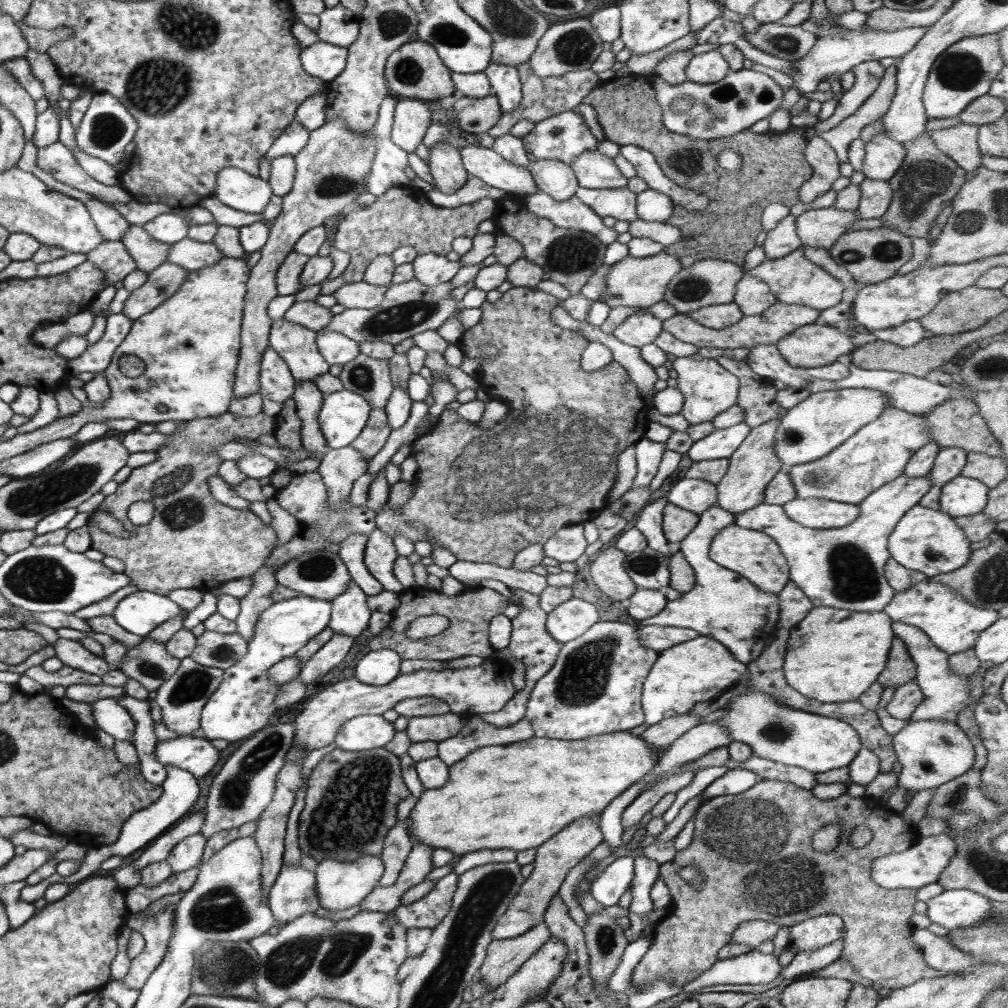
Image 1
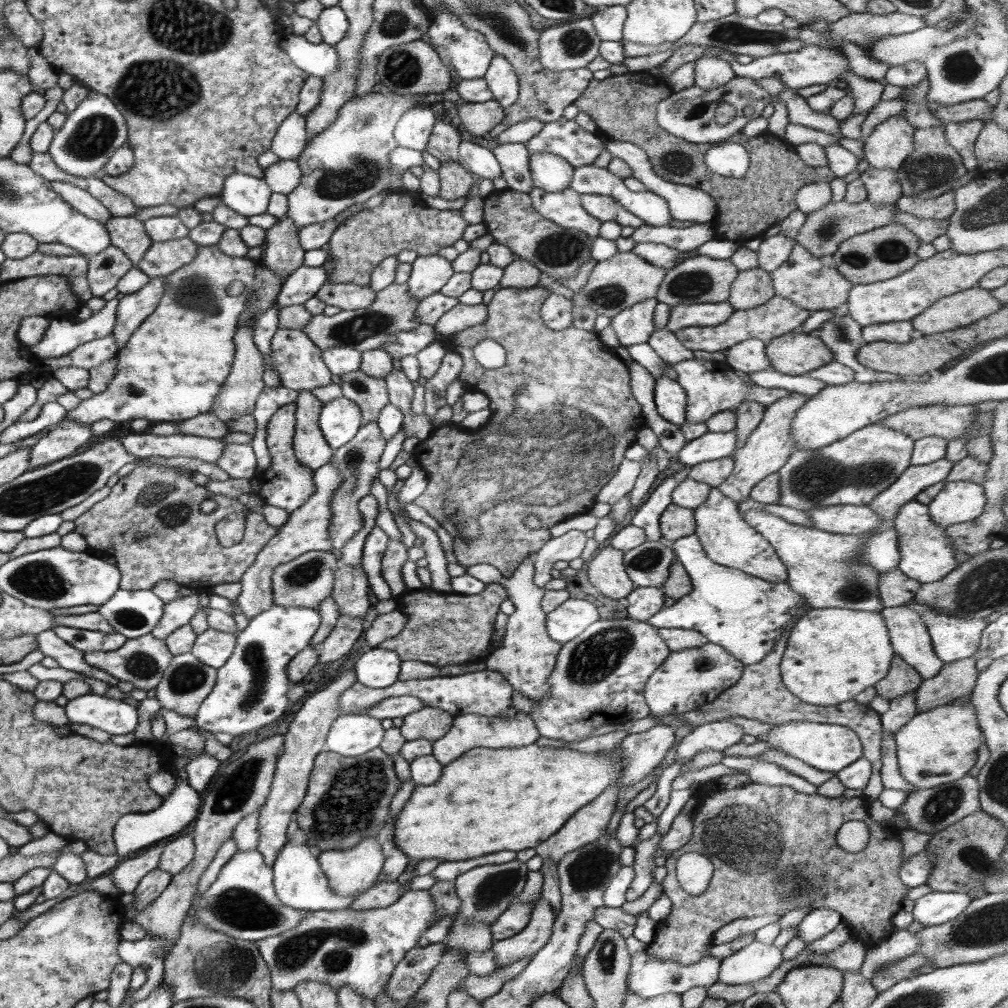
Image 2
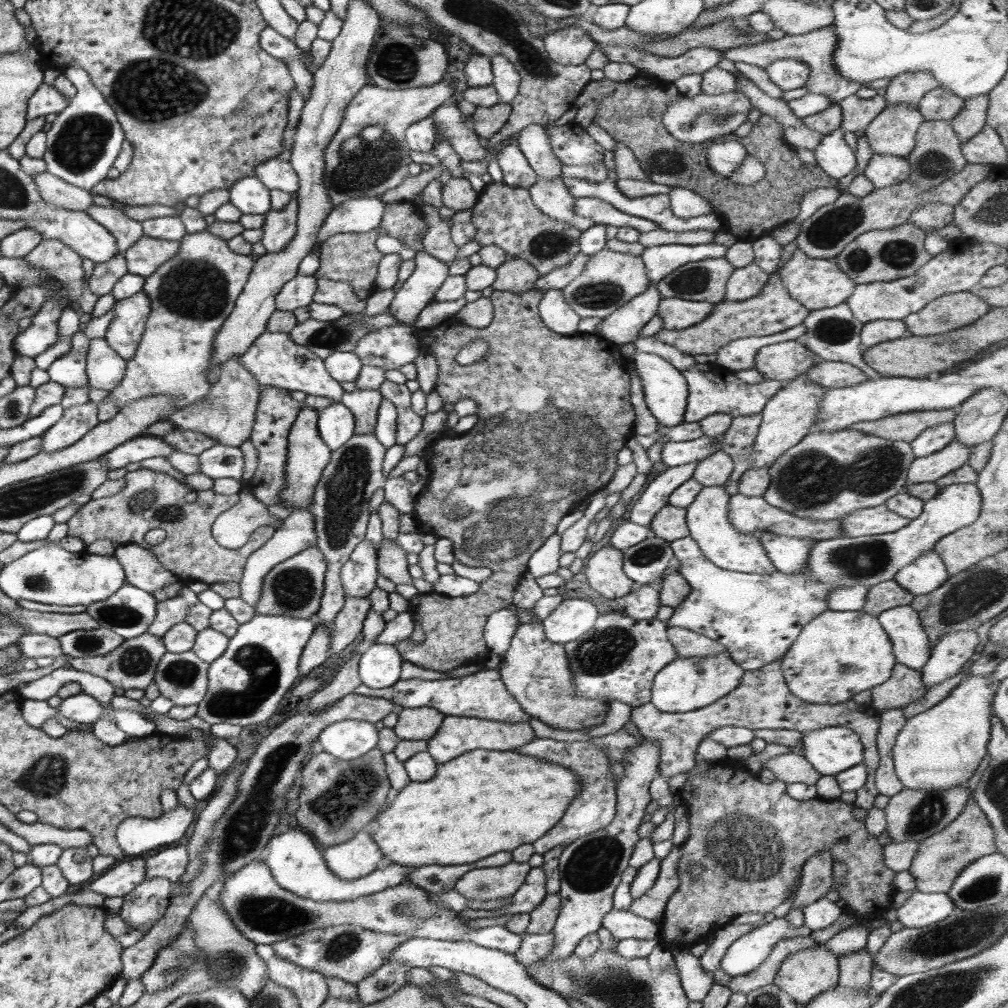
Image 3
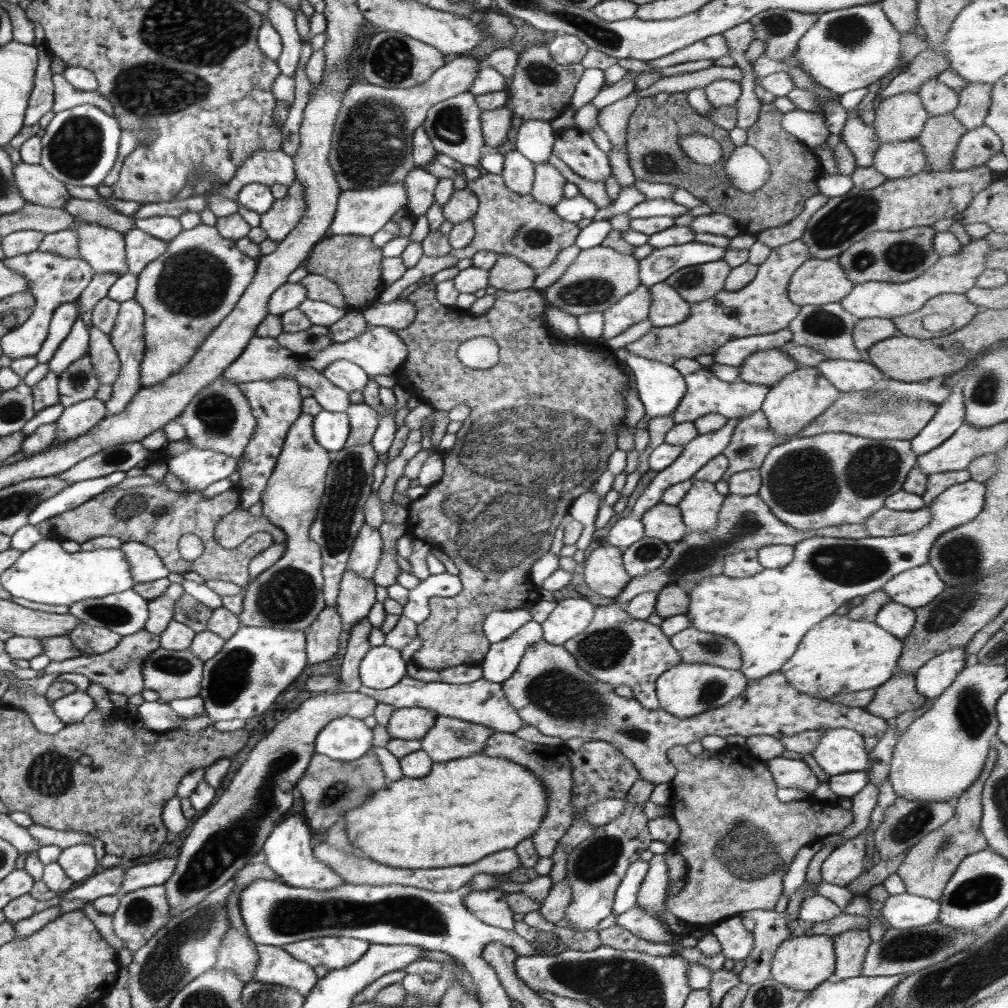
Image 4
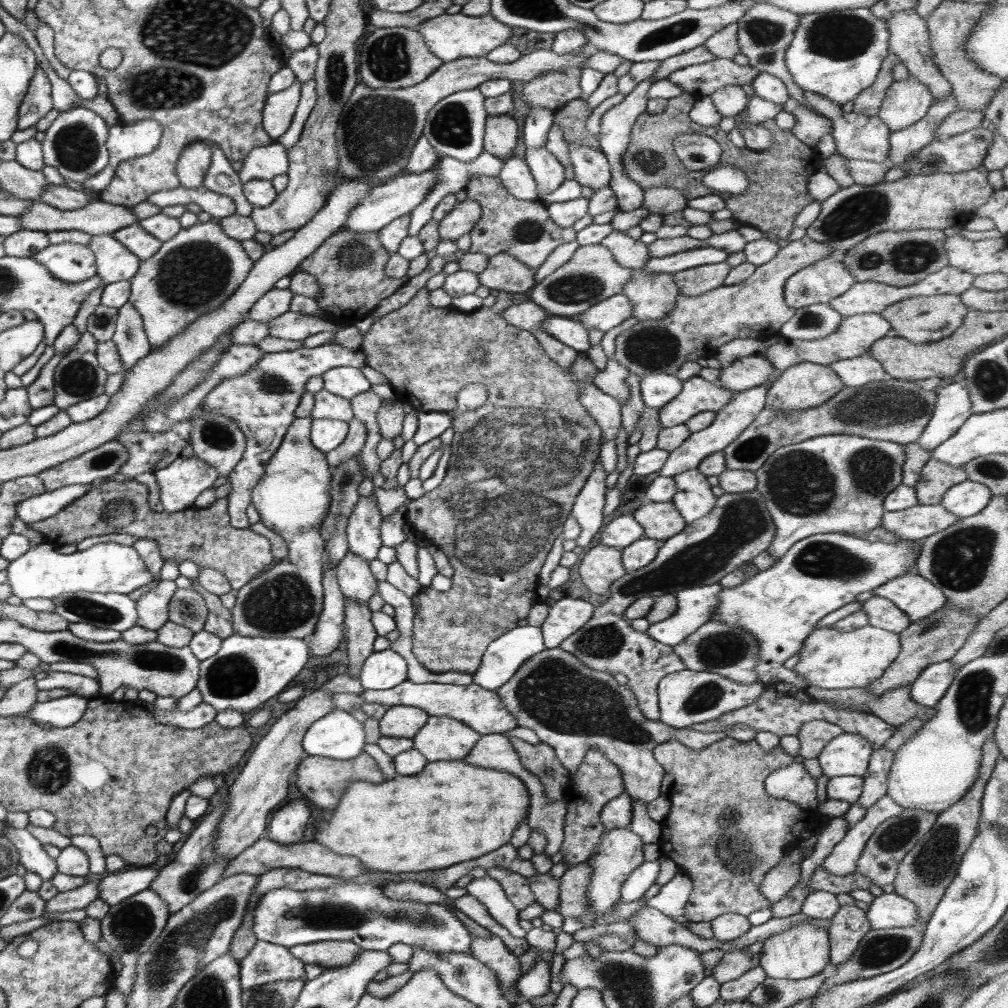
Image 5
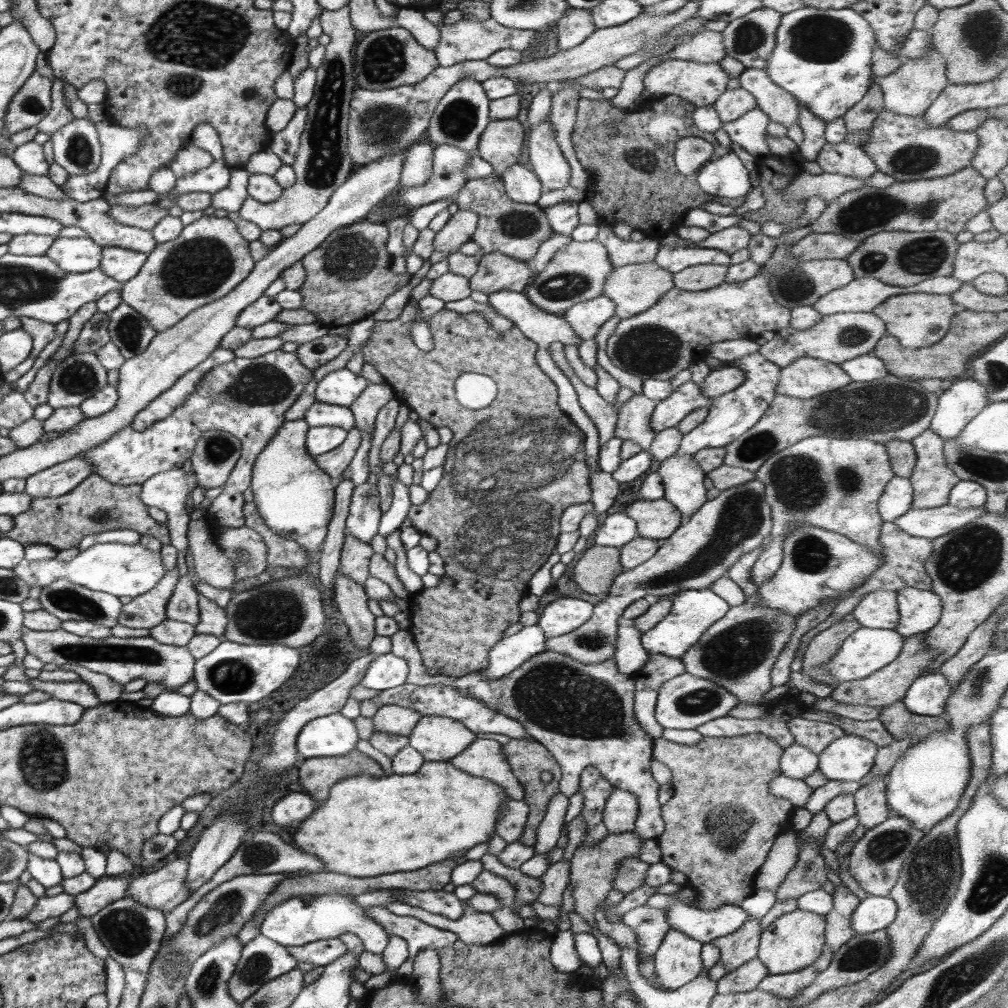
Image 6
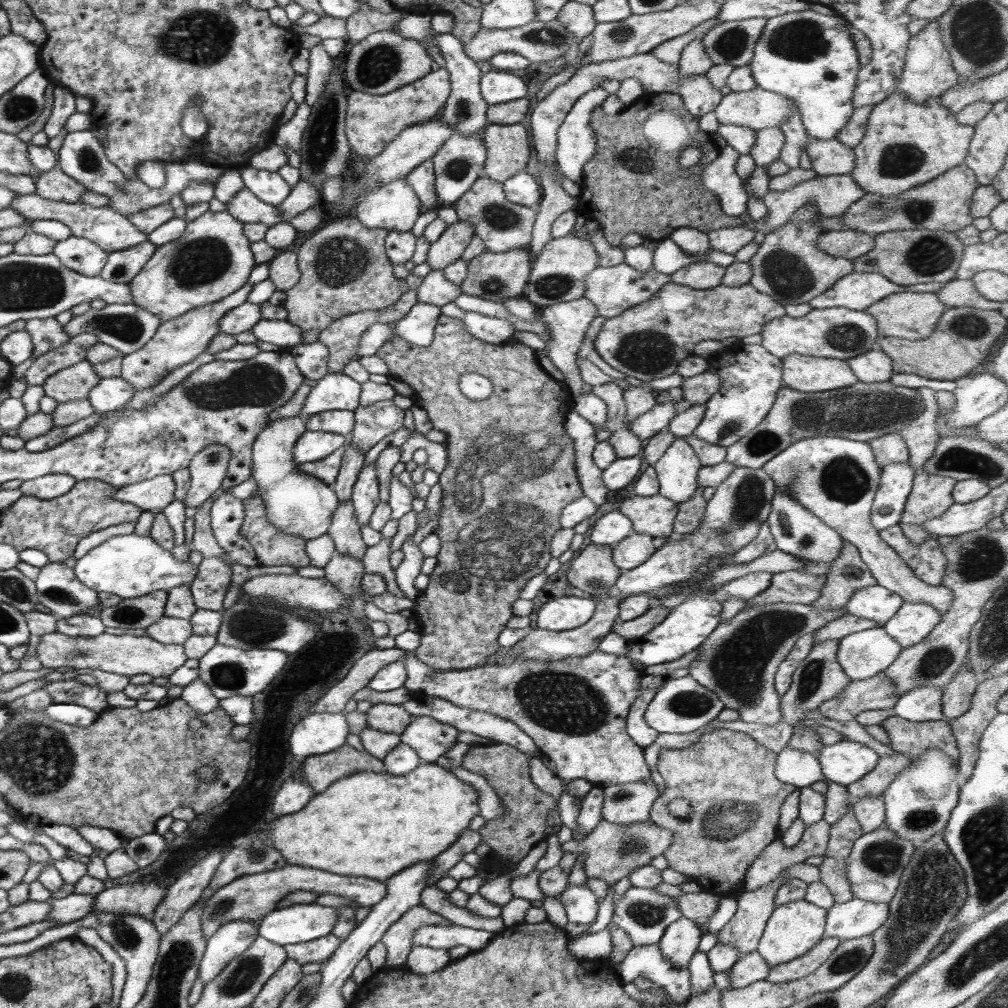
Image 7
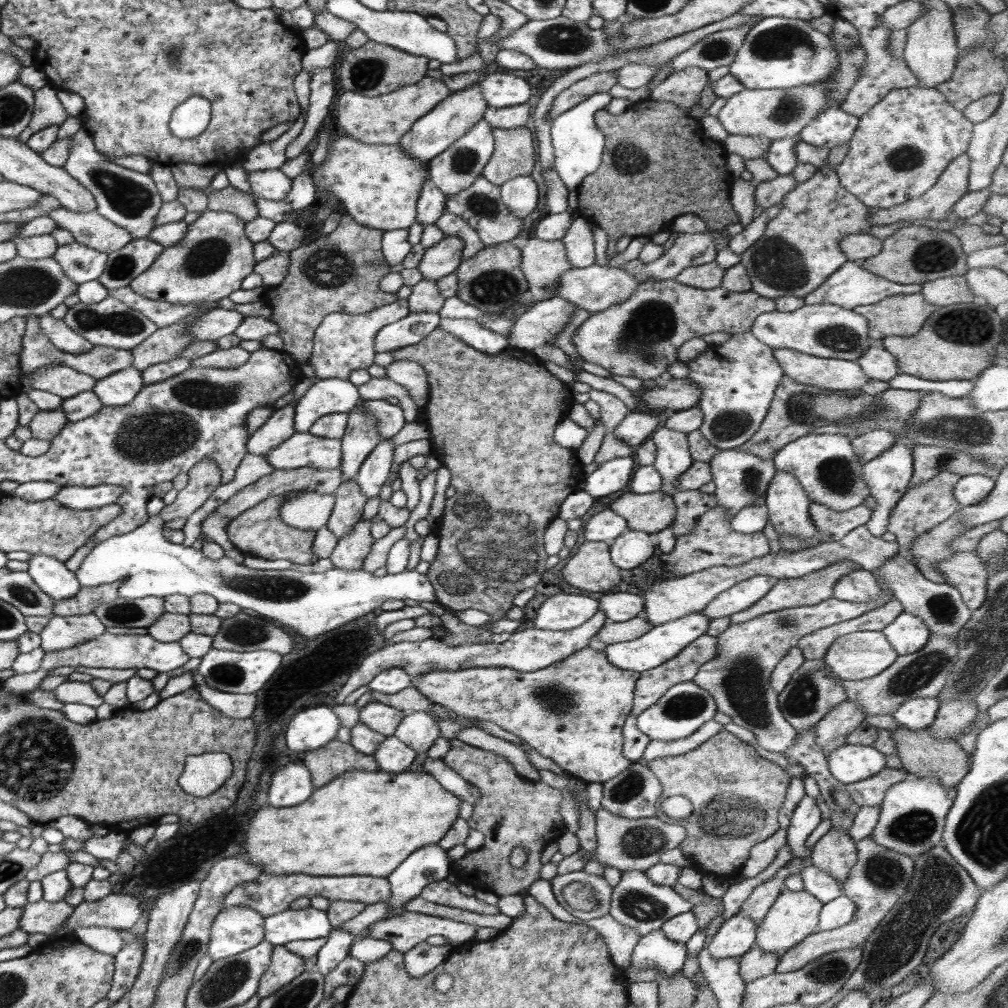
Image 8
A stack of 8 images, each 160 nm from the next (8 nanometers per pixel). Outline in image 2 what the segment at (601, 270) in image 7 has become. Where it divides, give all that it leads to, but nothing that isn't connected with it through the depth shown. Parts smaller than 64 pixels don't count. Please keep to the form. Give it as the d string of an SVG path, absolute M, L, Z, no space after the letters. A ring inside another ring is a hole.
M729 301L695 305L679 304L671 307L670 320L666 328L674 333L685 326L716 326L726 322L734 309Z

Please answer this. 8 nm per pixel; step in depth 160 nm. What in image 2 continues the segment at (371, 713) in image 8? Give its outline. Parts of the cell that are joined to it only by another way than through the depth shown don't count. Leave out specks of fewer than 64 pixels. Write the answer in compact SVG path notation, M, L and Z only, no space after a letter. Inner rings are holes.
M426 706L423 709L417 710L415 713L407 714L403 718L403 725L399 729L406 741L425 739L434 742L443 738L448 730L451 729L453 718L454 716L445 710Z

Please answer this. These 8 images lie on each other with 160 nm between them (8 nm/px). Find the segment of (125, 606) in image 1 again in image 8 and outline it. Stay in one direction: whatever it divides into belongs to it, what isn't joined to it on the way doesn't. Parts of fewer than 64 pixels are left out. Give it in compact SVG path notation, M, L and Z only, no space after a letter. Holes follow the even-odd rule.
M33 554L28 562L32 580L54 600L54 604L72 598L81 587L74 572L55 558Z

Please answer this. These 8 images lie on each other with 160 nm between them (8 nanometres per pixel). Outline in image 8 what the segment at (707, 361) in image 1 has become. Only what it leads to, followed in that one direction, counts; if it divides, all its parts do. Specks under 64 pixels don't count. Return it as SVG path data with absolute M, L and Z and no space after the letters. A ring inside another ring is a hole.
M644 410L640 412L630 411L613 428L614 434L618 440L625 442L628 446L636 448L640 446L651 434L658 428L658 417L654 417Z

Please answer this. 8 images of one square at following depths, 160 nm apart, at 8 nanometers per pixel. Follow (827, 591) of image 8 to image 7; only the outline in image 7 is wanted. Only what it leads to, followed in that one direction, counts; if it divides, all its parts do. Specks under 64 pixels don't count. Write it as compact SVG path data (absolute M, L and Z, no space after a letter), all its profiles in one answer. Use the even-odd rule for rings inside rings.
M804 571L778 572L772 575L766 590L747 601L746 608L752 607L752 604L780 602L810 605L820 597L825 582L825 576L814 576Z

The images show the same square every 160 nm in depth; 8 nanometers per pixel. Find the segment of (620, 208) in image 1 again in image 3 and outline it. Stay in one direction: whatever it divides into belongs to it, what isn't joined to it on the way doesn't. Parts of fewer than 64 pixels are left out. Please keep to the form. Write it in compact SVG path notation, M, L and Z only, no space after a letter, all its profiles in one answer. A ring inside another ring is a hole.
M583 197L577 199L575 213L591 218L595 224L617 227L629 226L639 230L641 233L652 232L653 230L659 229L659 224L656 224L656 222L622 212L608 204L608 202L604 202L598 198Z

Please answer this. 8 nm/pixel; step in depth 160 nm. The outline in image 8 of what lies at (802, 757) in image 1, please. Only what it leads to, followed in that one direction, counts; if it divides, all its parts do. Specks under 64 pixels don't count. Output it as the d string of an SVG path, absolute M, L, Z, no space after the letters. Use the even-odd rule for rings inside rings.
M846 744L827 756L829 771L840 782L850 784L870 778L884 770L886 757L873 746Z

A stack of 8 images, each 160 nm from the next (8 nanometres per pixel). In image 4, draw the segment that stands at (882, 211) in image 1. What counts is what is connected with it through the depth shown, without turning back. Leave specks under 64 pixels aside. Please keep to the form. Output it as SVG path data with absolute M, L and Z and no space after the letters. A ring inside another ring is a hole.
M914 138L906 142L879 144L872 168L888 180L911 177L926 170L926 158L920 141Z

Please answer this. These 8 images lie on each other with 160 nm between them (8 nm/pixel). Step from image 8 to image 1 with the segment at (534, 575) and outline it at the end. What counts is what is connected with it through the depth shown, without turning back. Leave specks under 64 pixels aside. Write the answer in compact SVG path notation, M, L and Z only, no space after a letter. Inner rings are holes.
M520 286L510 287L506 292L501 294L501 297L497 301L486 301L481 306L482 316L478 324L464 331L464 334L458 340L458 345L463 349L463 353L468 358L481 360L477 376L481 388L488 391L491 397L500 398L504 403L508 403L510 410L508 410L506 416L500 422L482 418L474 424L464 420L456 410L445 409L439 416L438 422L428 432L422 434L422 436L418 436L411 444L412 454L419 466L417 476L415 477L417 485L414 489L414 494L398 510L394 510L389 504L376 510L376 527L382 529L392 538L394 535L400 533L413 543L418 542L418 540L426 540L431 544L436 543L450 550L458 561L488 562L502 567L512 567L515 556L522 549L531 544L543 545L564 525L583 523L587 520L592 521L608 506L607 494L617 477L617 456L625 448L628 448L631 444L635 444L638 439L645 436L646 427L649 424L645 413L647 407L640 396L641 392L638 390L638 387L634 384L626 369L620 366L618 362L612 361L610 365L606 365L600 371L588 372L581 367L581 356L584 350L586 350L589 340L579 330L560 328L560 326L552 322L551 312L560 302L559 298L547 292L542 292L536 288ZM488 343L493 344L498 349L496 356L483 356L481 354L480 345ZM413 522L422 523L425 526L425 530L412 528L411 524ZM414 584L399 593L400 606L392 612L392 621L388 629L380 632L370 642L370 650L394 650L402 661L413 660L456 660L462 656L481 656L484 660L496 651L489 642L489 625L492 618L506 613L510 604L500 593L492 591L466 591L448 598L439 591ZM441 615L448 618L450 626L437 636L412 640L406 638L410 622L419 617Z

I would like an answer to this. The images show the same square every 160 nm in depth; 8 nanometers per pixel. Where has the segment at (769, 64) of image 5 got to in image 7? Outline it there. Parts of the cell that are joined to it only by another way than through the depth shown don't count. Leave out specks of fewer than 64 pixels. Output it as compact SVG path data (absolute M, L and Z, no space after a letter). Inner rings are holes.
M752 18L743 21L722 22L718 26L711 28L702 38L706 54L713 64L732 64L734 67L746 66L750 64L754 56L753 48L756 41L762 34L762 29L766 26L766 18Z

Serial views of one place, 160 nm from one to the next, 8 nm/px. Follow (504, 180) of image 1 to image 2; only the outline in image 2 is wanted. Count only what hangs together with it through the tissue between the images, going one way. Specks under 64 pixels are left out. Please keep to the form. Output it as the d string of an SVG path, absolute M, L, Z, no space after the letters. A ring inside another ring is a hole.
M461 141L458 158L460 158L460 164L464 162L470 168L471 173L483 179L494 182L494 178L502 177L502 168L498 160L484 146L476 145L472 141Z

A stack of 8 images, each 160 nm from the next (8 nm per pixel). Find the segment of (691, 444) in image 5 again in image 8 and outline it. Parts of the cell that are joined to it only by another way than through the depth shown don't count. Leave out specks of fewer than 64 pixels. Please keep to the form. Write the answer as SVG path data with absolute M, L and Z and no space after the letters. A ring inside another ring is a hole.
M751 332L731 334L729 340L710 346L700 356L687 361L687 377L701 390L698 407L703 412L702 436L719 449L739 448L760 428L775 396L775 390L784 376L782 367L774 358L773 348L760 342Z

